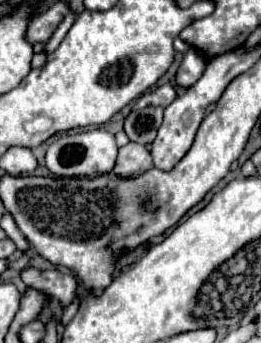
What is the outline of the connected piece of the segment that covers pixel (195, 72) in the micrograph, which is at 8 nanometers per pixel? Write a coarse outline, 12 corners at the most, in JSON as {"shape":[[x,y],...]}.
{"shape":[[187,49],[175,75],[175,87],[187,89],[205,71],[205,59]]}

